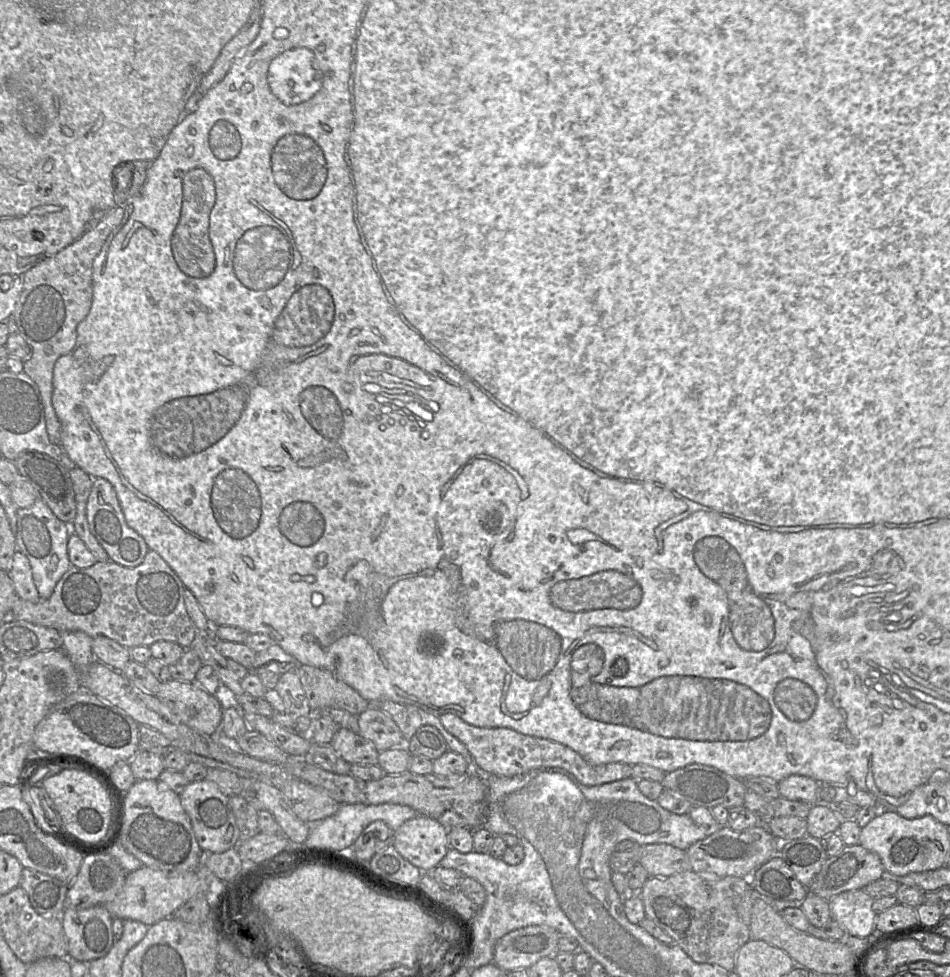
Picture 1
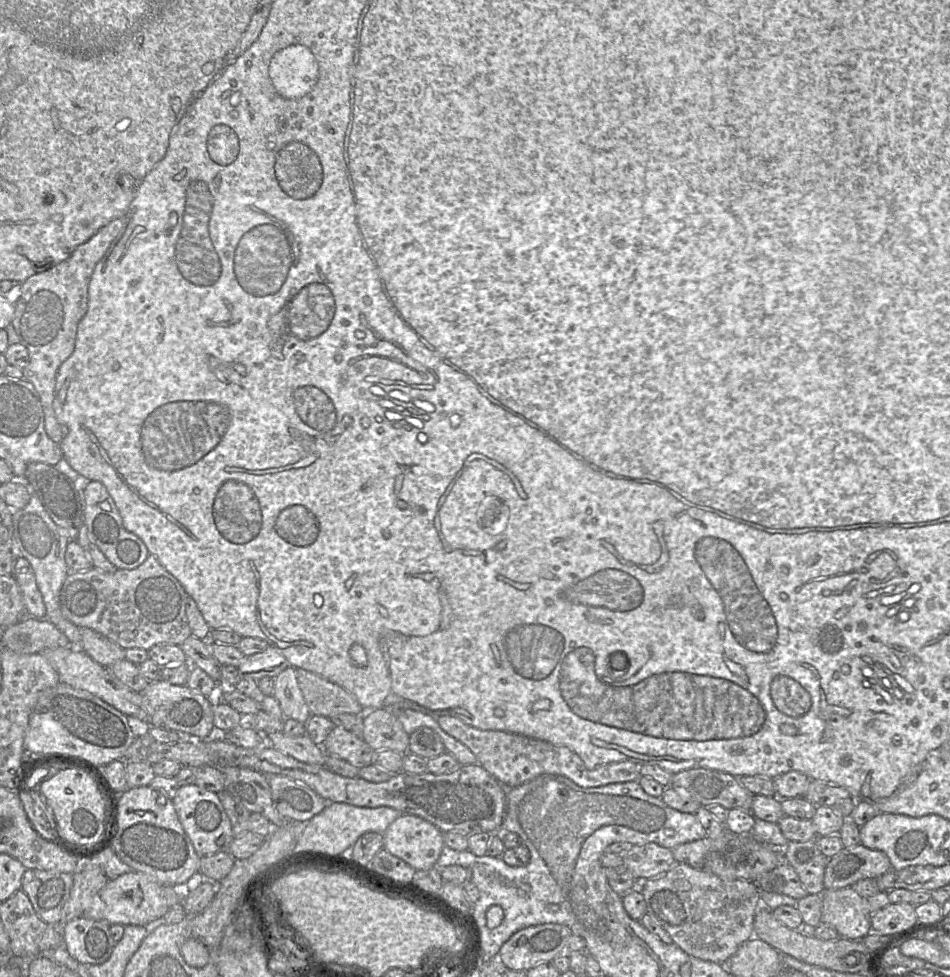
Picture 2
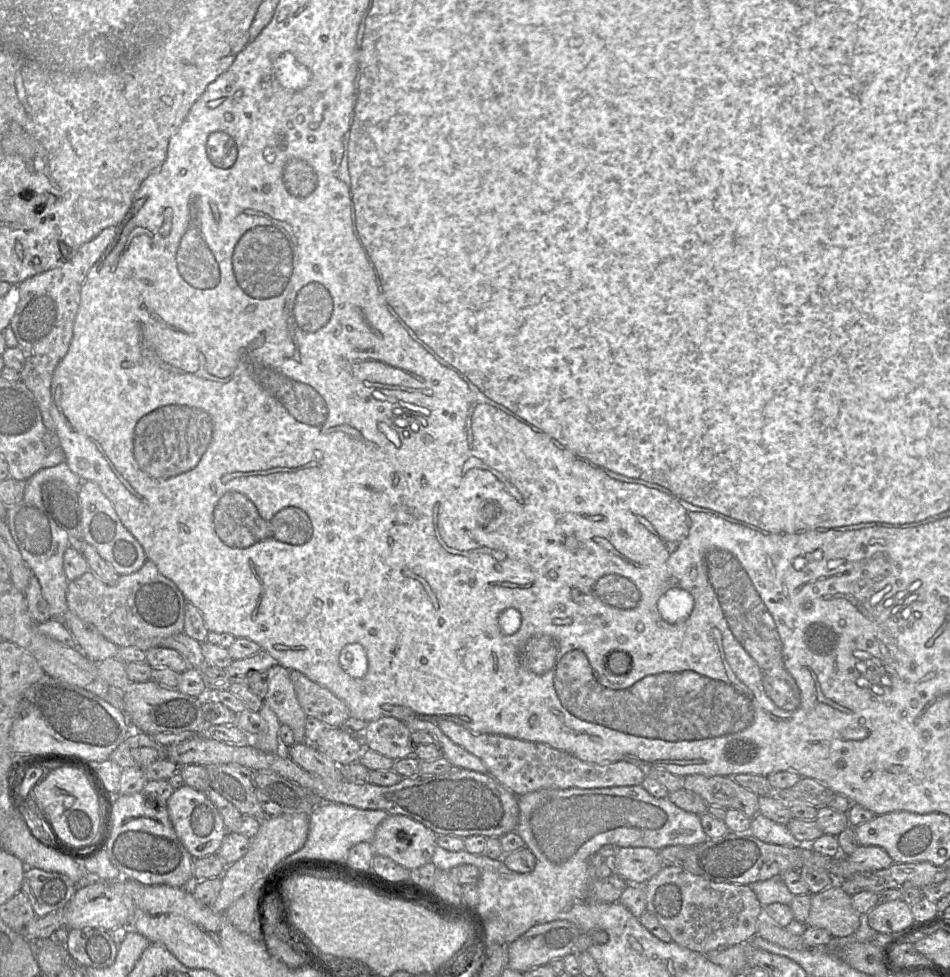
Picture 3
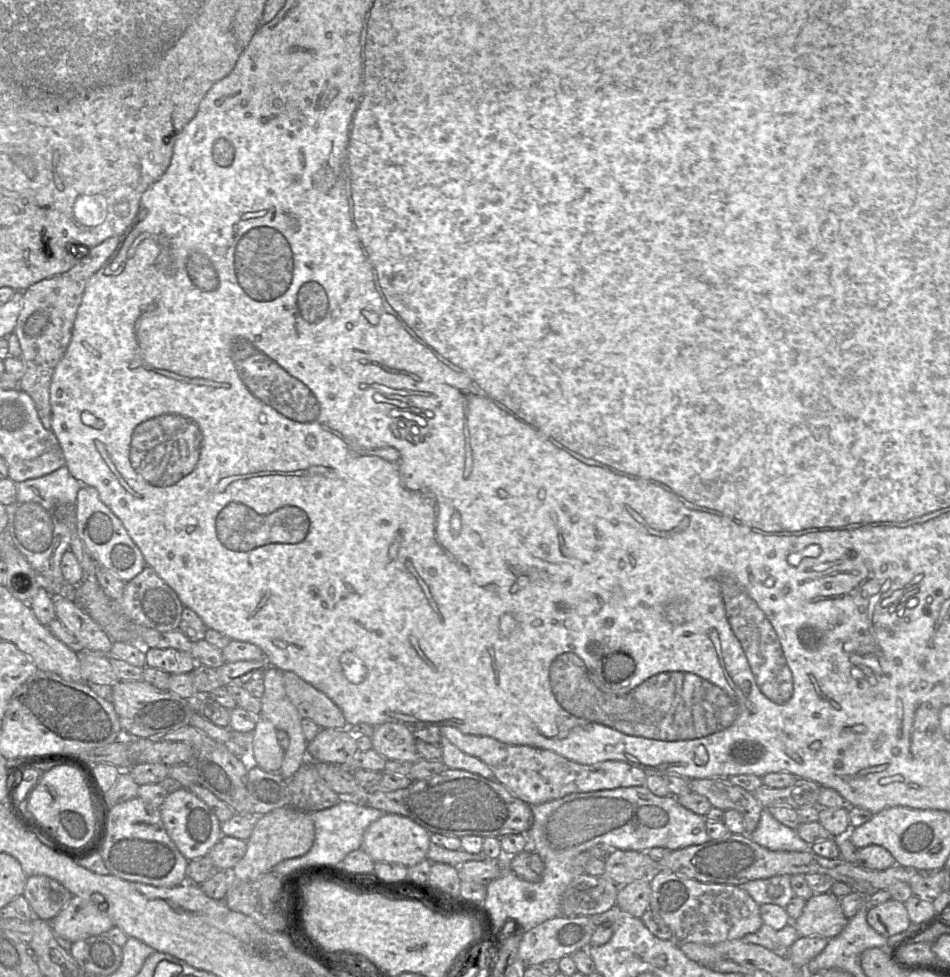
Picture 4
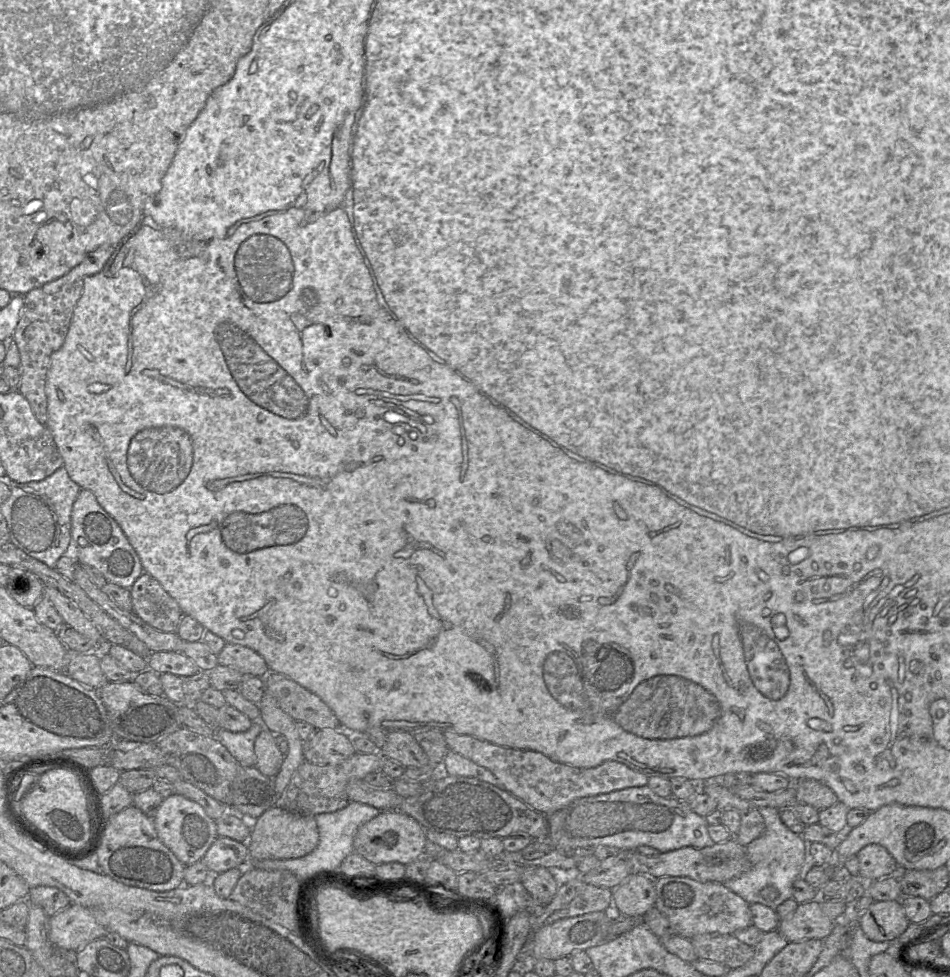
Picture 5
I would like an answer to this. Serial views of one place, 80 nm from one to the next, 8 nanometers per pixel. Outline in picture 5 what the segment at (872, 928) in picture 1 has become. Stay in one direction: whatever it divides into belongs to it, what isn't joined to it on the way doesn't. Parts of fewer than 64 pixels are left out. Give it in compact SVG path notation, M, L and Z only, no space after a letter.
M819 899L798 904L789 916L780 919L777 931L789 942L808 939L824 940L830 935L835 922L826 916Z

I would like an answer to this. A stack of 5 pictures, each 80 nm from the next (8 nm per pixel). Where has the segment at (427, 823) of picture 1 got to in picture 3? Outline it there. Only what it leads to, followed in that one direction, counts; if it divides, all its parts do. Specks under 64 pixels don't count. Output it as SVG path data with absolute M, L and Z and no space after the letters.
M388 815L375 830L371 841L375 855L386 856L413 870L431 862L437 834L404 815Z

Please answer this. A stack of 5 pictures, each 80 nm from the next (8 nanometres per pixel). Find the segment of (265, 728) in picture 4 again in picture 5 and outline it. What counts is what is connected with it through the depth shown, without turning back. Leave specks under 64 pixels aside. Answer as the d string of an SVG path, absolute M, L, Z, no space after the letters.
M263 728L255 739L254 752L256 756L255 767L263 775L274 778L285 757L275 742L275 735Z

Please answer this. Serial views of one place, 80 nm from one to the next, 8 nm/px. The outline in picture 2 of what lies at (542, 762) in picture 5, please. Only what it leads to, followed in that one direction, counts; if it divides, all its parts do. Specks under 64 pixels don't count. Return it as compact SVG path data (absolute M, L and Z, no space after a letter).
M453 716L437 718L440 727L450 736L468 747L490 775L506 788L513 788L539 776L564 776L584 788L599 787L611 783L638 781L640 766L633 762L621 761L589 769L582 759L566 746L498 730L481 730L465 724Z

